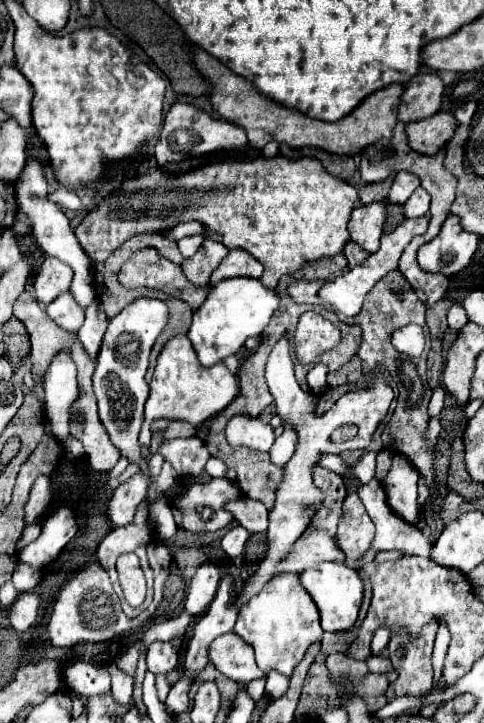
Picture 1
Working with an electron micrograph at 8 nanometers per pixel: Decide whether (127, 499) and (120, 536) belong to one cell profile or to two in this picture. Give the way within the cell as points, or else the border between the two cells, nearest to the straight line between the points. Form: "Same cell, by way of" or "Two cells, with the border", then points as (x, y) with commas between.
Two cells, with the border (112, 526), (129, 525), (129, 523), (133, 522), (133, 519), (135, 518), (137, 507), (141, 503), (146, 502)

